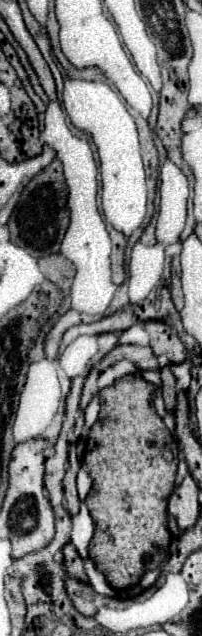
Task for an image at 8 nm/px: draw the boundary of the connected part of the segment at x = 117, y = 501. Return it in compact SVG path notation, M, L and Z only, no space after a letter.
M139 372L127 374L113 386L103 388L99 420L93 424L85 448L83 468L93 478L93 488L85 504L95 522L95 534L89 544L89 558L115 590L127 590L139 584L147 570L157 568L161 552L169 548L167 500L175 486L175 462L143 460L143 456L163 456L161 452L143 452L143 444L157 444L163 450L171 442L171 432L153 408L155 386L145 382Z

